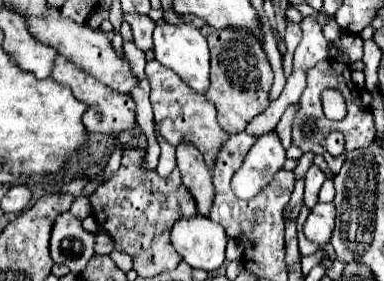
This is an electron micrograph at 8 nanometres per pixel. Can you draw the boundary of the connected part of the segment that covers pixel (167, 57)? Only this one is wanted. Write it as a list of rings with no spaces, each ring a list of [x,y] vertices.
[[[176,24],[176,26],[156,28],[154,30],[154,56],[162,66],[174,72],[180,72],[180,78],[196,92],[204,92],[208,88],[210,50],[208,50],[206,38],[200,34],[200,30],[194,24]]]

